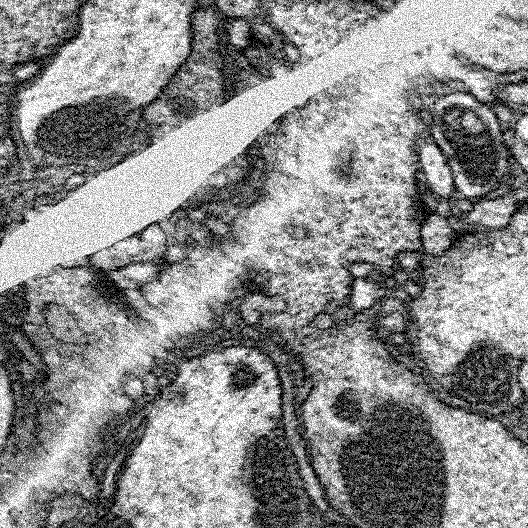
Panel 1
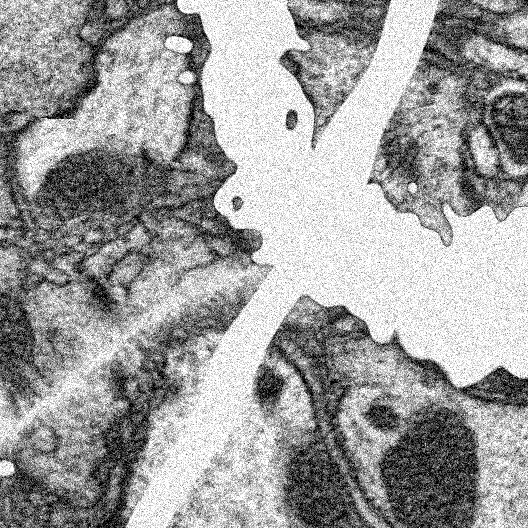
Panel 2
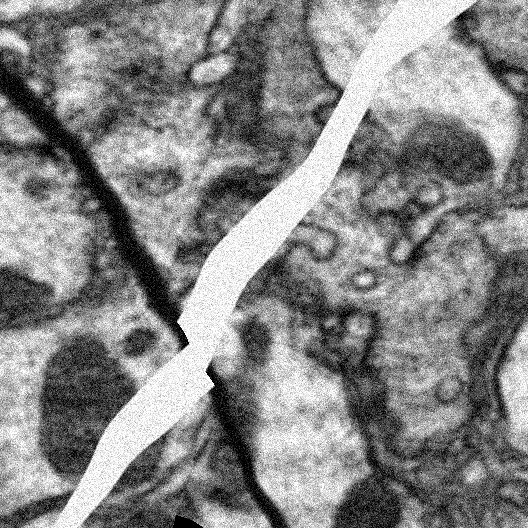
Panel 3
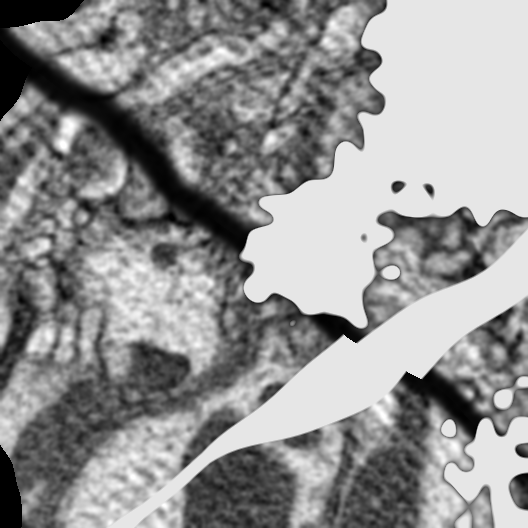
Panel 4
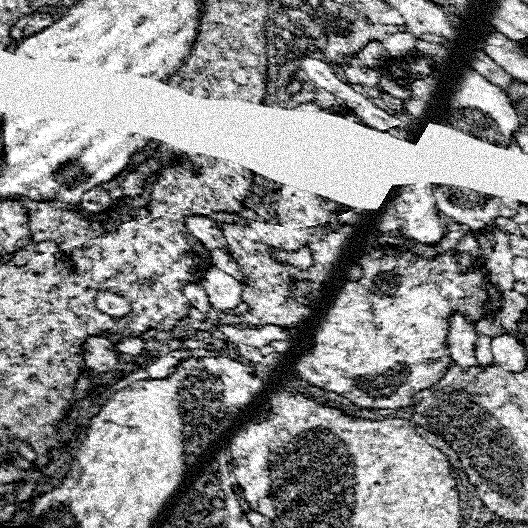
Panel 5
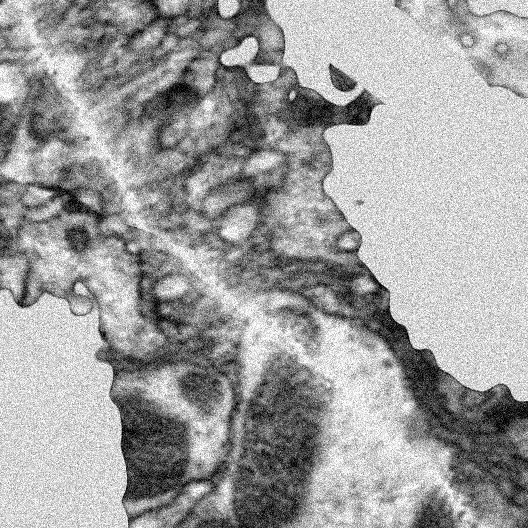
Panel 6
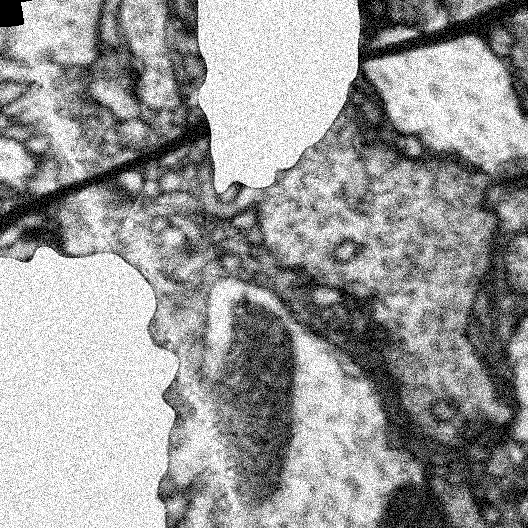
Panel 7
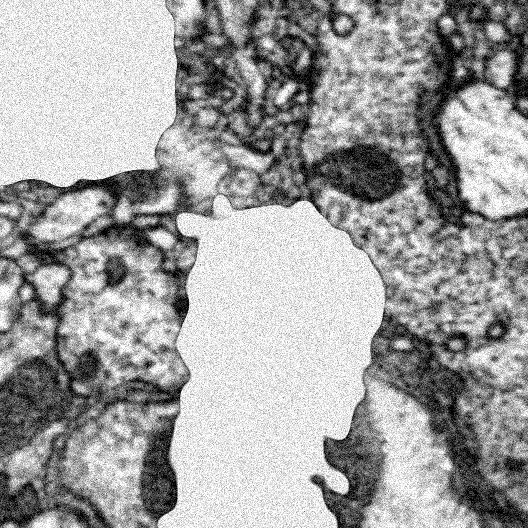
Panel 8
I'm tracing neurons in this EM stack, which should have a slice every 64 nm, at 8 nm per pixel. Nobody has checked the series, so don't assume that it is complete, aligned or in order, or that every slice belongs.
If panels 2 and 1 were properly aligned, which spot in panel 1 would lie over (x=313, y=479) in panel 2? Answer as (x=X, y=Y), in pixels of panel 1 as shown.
(x=267, y=460)

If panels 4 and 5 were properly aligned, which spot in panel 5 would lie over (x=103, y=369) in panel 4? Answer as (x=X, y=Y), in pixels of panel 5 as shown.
(x=441, y=382)

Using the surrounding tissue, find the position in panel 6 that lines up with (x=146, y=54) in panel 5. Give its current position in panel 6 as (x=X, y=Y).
(x=410, y=1)

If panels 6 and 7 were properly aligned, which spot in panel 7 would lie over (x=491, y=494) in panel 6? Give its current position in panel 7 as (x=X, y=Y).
(x=463, y=511)

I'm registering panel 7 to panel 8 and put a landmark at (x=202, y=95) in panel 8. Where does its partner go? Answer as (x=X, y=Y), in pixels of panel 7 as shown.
(x=122, y=115)

